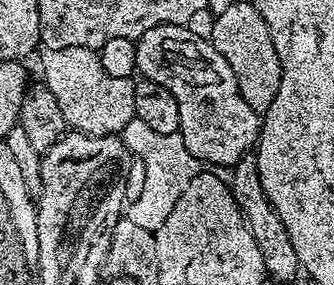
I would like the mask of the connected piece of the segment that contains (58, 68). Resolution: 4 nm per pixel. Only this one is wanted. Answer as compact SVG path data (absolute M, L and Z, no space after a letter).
M85 47L48 49L41 60L41 72L58 115L74 131L88 136L119 134L134 119L135 85L129 78L109 77L102 70L98 53Z

